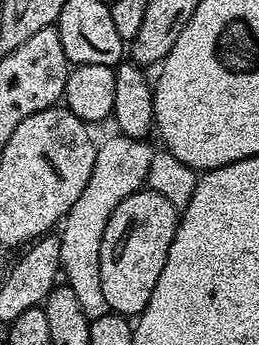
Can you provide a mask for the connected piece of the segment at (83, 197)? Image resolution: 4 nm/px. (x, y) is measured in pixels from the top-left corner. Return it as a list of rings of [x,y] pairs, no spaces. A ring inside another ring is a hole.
[[[114,133],[111,139],[97,144],[96,161],[92,165],[92,177],[88,177],[88,185],[84,185],[84,193],[76,197],[76,205],[67,213],[60,224],[60,261],[61,274],[65,286],[76,293],[80,305],[88,318],[99,319],[107,314],[108,308],[104,301],[104,292],[100,285],[100,241],[104,241],[104,229],[108,229],[108,221],[120,205],[132,193],[146,187],[148,165],[152,165],[155,153],[146,139],[133,139],[130,136]]]

